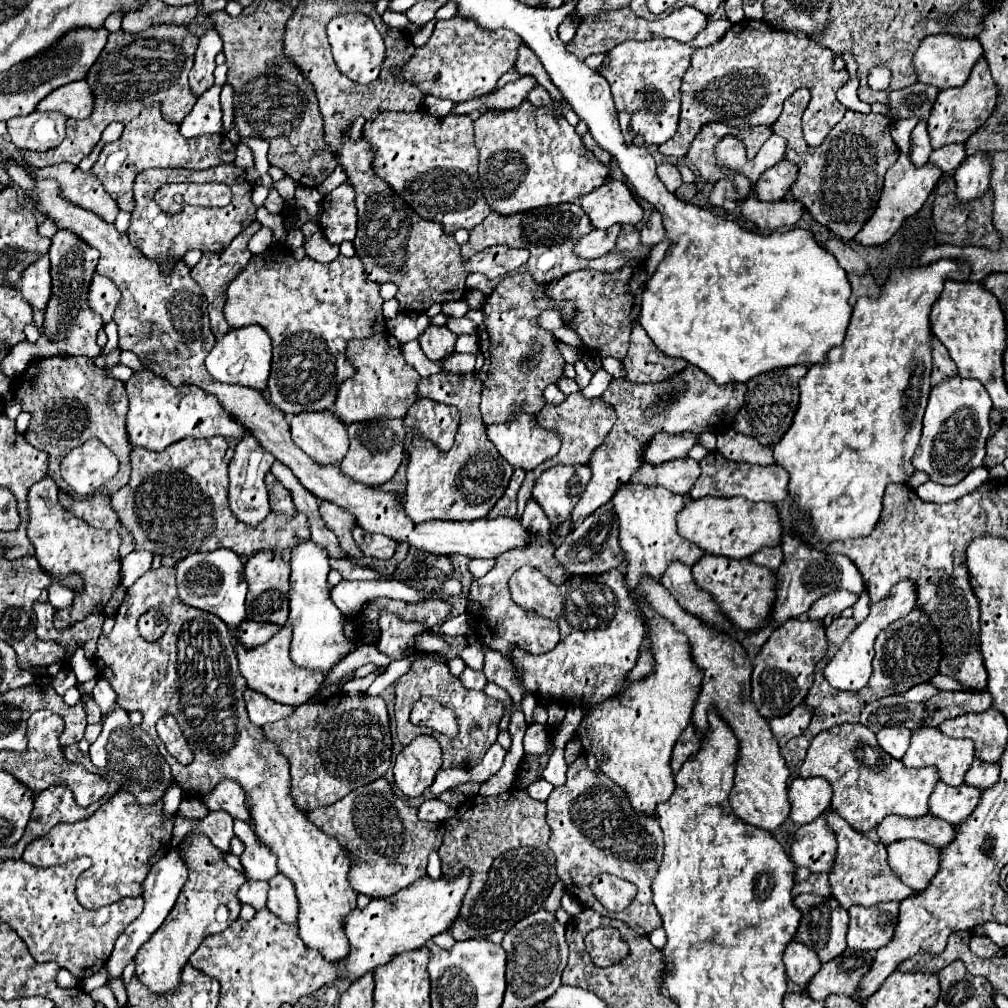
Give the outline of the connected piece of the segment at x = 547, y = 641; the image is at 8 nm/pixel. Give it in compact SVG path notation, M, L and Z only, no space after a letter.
M533 498L525 506L525 512L521 516L521 524L523 524L523 528L527 528L527 532L531 532L535 536L535 540L531 540L531 544L525 544L523 548L513 548L513 550L503 552L503 556L497 558L497 564L491 568L491 572L487 572L483 578L477 578L471 584L471 588L469 588L467 596L465 596L467 606L479 606L481 608L481 612L477 612L473 616L479 622L477 624L477 636L481 638L481 642L487 648L501 652L505 658L511 656L513 648L521 648L521 650L525 650L529 654L545 654L545 652L553 650L555 644L559 642L559 628L557 628L557 624L553 620L543 618L537 612L519 608L511 600L509 584L507 584L511 574L527 564L527 566L533 566L533 568L541 570L553 584L563 584L571 576L553 556L555 546L549 544L551 524L549 524L547 516L543 514L543 510L539 508L539 504Z

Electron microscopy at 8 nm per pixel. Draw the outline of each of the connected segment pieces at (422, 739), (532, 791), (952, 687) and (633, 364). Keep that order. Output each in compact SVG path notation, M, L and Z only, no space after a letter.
M419 736L397 754L393 766L395 784L405 796L417 798L433 784L439 768L441 768L439 742L431 736Z
M543 778L531 782L531 784L525 788L525 792L527 792L533 800L541 800L541 802L545 802L545 800L549 798L551 790L553 790L553 784L549 784L549 782L543 780Z
M938 674L934 676L930 681L934 686L937 686L937 688L945 691L967 691L967 692L973 692L973 693L978 692L975 690L964 689L961 686L961 684L957 682L957 680L954 680L949 676Z
M637 322L631 332L631 346L623 364L627 370L625 378L633 384L663 382L687 366L685 360L671 358L659 352L647 336L647 332L643 332L643 328Z

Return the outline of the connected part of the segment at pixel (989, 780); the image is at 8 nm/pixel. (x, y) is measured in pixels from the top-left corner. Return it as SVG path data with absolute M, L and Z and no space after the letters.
M979 758L973 760L971 768L965 774L965 784L975 786L979 790L989 788L997 780L999 780L999 764L989 764L989 762L983 762Z

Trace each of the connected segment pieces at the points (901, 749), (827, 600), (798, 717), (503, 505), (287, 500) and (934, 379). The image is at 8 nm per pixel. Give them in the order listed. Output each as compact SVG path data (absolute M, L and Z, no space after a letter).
M891 726L891 728L881 728L877 732L877 742L879 746L891 754L893 758L901 758L907 748L909 748L909 738L911 738L911 730L903 728L903 726Z
M841 590L841 592L831 592L827 596L823 596L821 600L817 600L811 608L809 608L809 618L811 620L823 620L827 614L831 616L839 616L845 608L853 606L857 600L855 594Z
M803 700L803 704L795 706L791 714L773 718L769 724L771 724L771 730L773 730L775 738L779 740L779 746L785 746L787 740L803 734L805 728L809 726L811 718L813 718L813 710L807 706L805 700Z
M515 468L511 480L509 480L509 486L505 490L505 494L497 500L497 504L491 508L489 516L515 516L517 512L517 492L521 488L521 482L525 478L525 470L523 468Z
M271 472L265 476L265 484L267 484L271 508L273 508L275 512L293 516L293 514L295 514L295 506L293 506L293 502L291 502L291 494L275 480L275 476L273 476Z
M933 336L933 374L931 374L931 386L951 378L957 374L955 362L951 360L951 356L947 356L947 348L943 348L943 344Z

